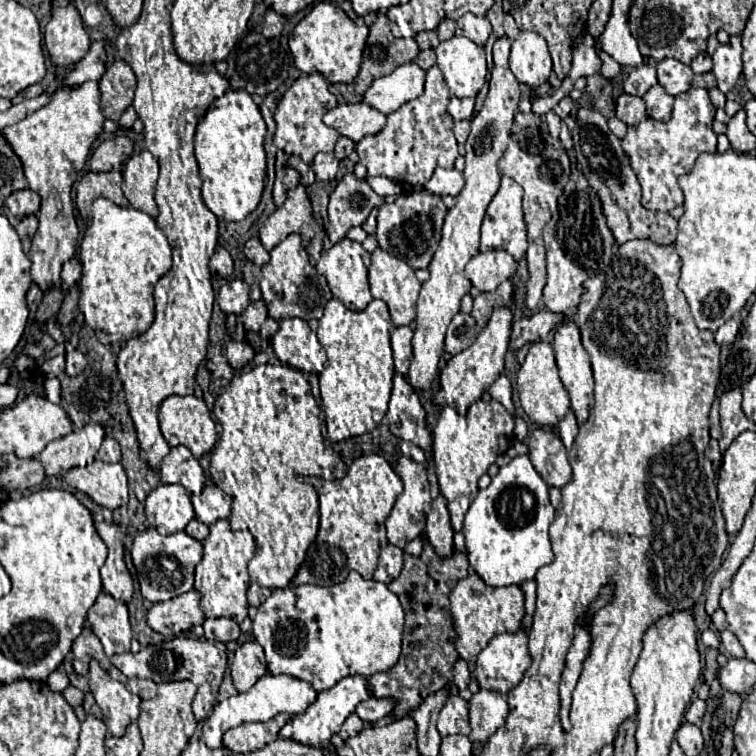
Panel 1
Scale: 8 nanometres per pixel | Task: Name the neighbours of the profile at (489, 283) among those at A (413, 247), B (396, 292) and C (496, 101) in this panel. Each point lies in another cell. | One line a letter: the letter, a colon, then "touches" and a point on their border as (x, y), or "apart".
A: apart
B: apart
C: touches (464, 268)

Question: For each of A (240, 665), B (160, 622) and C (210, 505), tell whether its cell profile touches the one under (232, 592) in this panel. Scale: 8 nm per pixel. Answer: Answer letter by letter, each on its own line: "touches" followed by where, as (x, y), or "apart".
A: apart
B: touches (199, 602)
C: touches (217, 521)

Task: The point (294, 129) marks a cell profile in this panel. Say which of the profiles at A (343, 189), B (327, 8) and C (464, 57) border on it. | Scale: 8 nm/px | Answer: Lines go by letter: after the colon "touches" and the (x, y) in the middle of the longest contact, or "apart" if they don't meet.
A: apart
B: touches (318, 73)
C: apart

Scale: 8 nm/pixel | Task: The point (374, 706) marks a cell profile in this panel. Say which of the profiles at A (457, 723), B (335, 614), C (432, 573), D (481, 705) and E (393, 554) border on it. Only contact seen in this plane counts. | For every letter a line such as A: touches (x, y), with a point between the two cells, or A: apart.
A: apart
B: apart
C: touches (388, 696)
D: apart
E: apart

